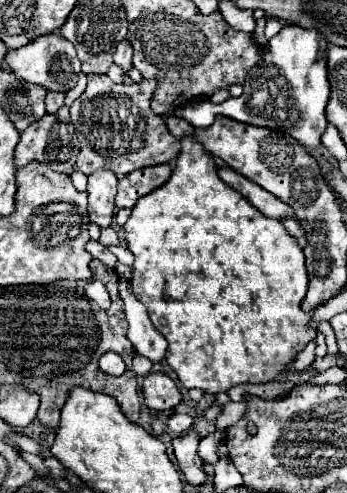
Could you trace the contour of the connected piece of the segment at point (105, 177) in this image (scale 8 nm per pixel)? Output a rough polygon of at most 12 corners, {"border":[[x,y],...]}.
{"border":[[111,170],[89,176],[89,220],[113,224],[117,176]]}

